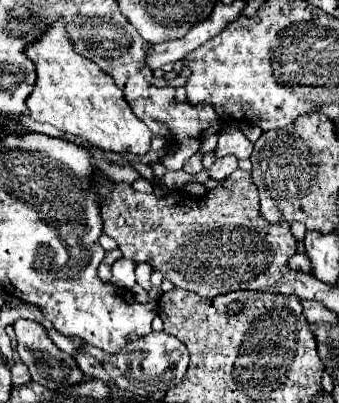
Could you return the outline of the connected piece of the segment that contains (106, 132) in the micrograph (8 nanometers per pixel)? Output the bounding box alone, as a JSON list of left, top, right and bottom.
[24,19,150,155]

